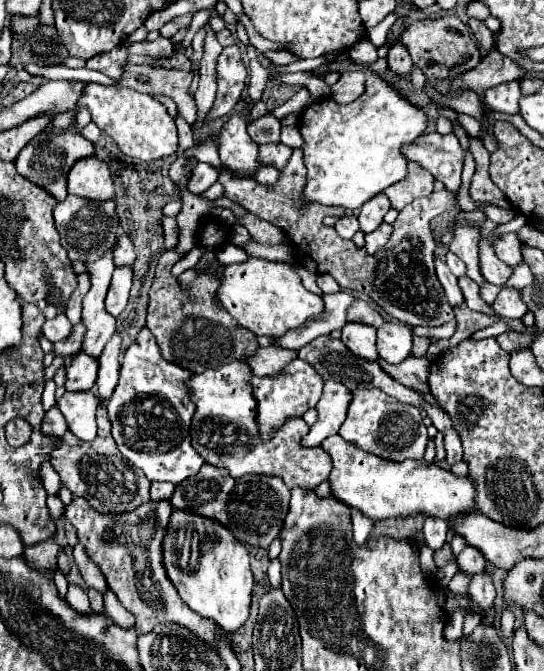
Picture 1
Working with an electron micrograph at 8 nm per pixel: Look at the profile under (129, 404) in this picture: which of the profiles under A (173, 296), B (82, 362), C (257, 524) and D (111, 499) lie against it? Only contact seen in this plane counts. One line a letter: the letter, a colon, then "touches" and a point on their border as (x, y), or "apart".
A: touches (162, 354)
B: apart
C: touches (191, 475)
D: touches (118, 448)

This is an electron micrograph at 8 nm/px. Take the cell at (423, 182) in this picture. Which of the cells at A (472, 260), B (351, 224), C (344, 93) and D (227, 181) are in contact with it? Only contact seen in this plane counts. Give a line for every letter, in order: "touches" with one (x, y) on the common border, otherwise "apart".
A: apart
B: apart
C: apart
D: touches (415, 199)

